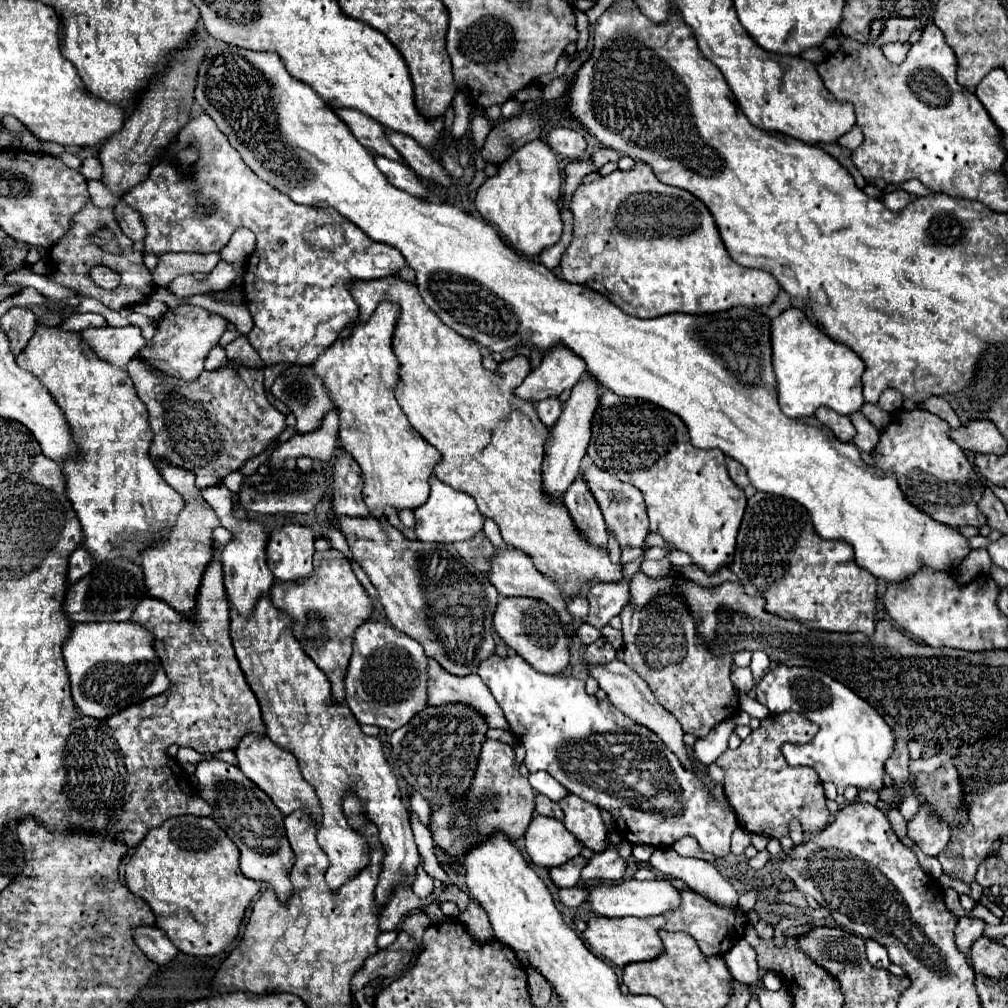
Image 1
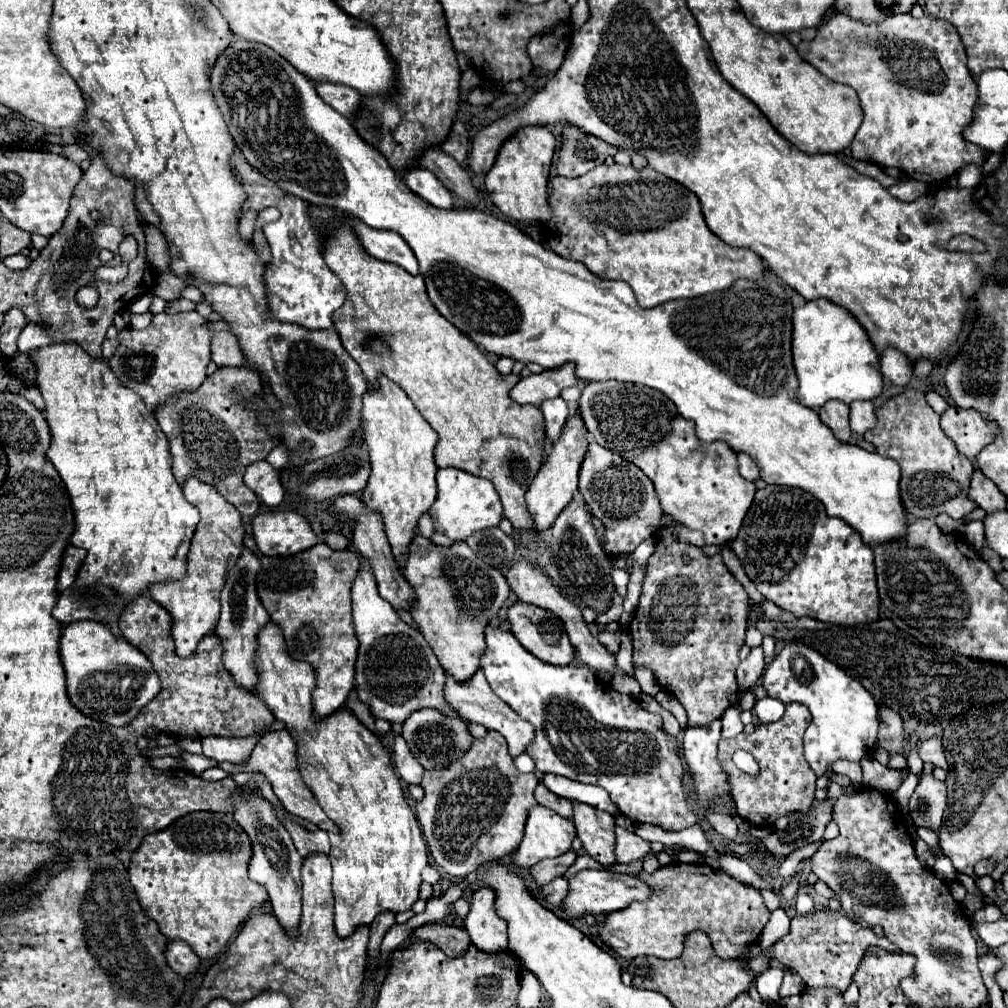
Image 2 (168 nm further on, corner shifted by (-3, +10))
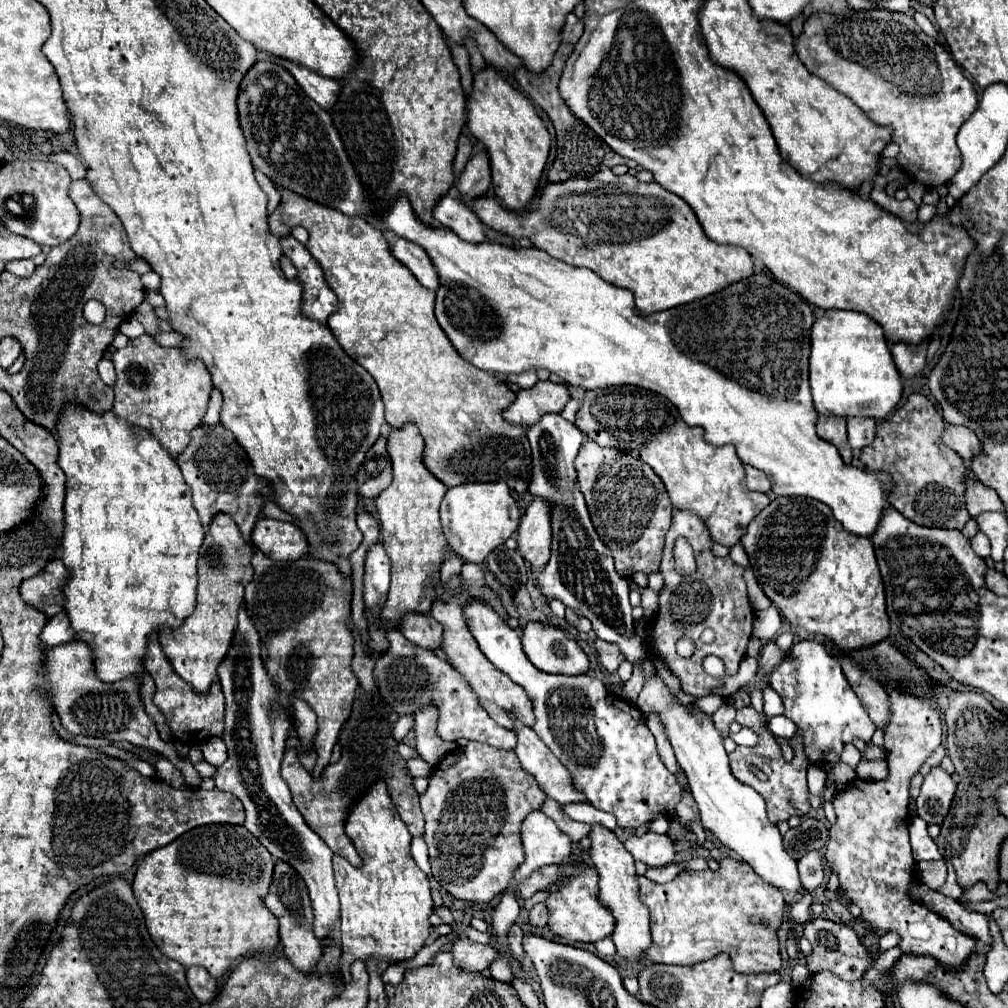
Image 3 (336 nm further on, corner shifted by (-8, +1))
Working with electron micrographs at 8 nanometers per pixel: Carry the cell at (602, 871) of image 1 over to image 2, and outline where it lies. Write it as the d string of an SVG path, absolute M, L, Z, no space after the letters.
M615 826L615 856L619 864L629 864L631 860L641 860L649 854L649 842L639 838L637 834L627 832L627 828Z

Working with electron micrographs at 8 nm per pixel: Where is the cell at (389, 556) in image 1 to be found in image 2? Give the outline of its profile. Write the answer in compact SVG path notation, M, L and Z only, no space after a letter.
M415 536L409 548L411 550L409 550L405 566L401 568L401 574L405 576L405 580L415 590L415 602L409 608L409 612L413 616L413 622L417 624L419 632L423 634L423 638L433 648L433 652L435 652L437 660L441 662L441 666L457 682L465 682L479 668L479 656L485 650L485 638L483 638L485 628L497 616L499 608L507 600L509 584L497 568L487 566L465 542L453 542L451 546L437 546L437 544L433 544L431 540L427 540L423 536Z

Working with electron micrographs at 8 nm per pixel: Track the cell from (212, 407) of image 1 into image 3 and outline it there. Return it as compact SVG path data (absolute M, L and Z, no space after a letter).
M202 423L192 431L192 443L176 461L194 493L194 509L198 511L202 525L208 529L214 515L228 513L240 527L244 541L250 543L250 531L262 509L262 497L258 495L258 491L266 487L266 483L264 479L258 479L254 475L252 465L244 455L244 449L236 443L234 435L222 425L208 427Z

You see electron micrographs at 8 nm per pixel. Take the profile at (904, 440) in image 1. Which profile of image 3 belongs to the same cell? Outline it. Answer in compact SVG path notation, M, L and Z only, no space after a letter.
M920 393L884 419L876 429L876 439L862 449L860 461L870 473L888 473L892 477L892 491L888 503L906 519L924 527L962 529L970 519L964 503L964 461L940 441L946 423L934 405Z

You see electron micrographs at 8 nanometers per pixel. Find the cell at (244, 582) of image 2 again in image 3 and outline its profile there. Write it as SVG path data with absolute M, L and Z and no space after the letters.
M240 607L234 641L230 645L228 657L218 667L218 675L222 693L226 697L226 727L222 741L228 747L228 761L216 767L216 773L212 777L214 785L222 791L230 791L244 803L244 827L274 855L274 859L286 861L298 871L308 887L308 895L314 907L314 933L320 941L330 939L334 925L340 919L340 901L332 871L334 853L304 823L300 811L292 801L290 789L280 775L290 721L284 711L280 711L278 707L272 709L278 689L264 669L258 631L254 629L254 623L246 615L244 607Z

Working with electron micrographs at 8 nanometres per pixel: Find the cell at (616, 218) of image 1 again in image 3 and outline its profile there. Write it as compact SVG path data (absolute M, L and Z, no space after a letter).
M604 169L592 177L548 183L542 189L540 199L524 213L508 211L492 197L480 197L470 207L488 227L502 231L512 239L528 237L532 241L532 247L546 251L550 257L574 267L592 269L598 277L608 279L608 283L630 289L634 293L638 311L644 315L708 297L722 287L746 279L754 273L752 257L746 249L714 243L704 235L694 211L684 199L662 189L656 181L640 183L630 173L614 175L610 169Z

